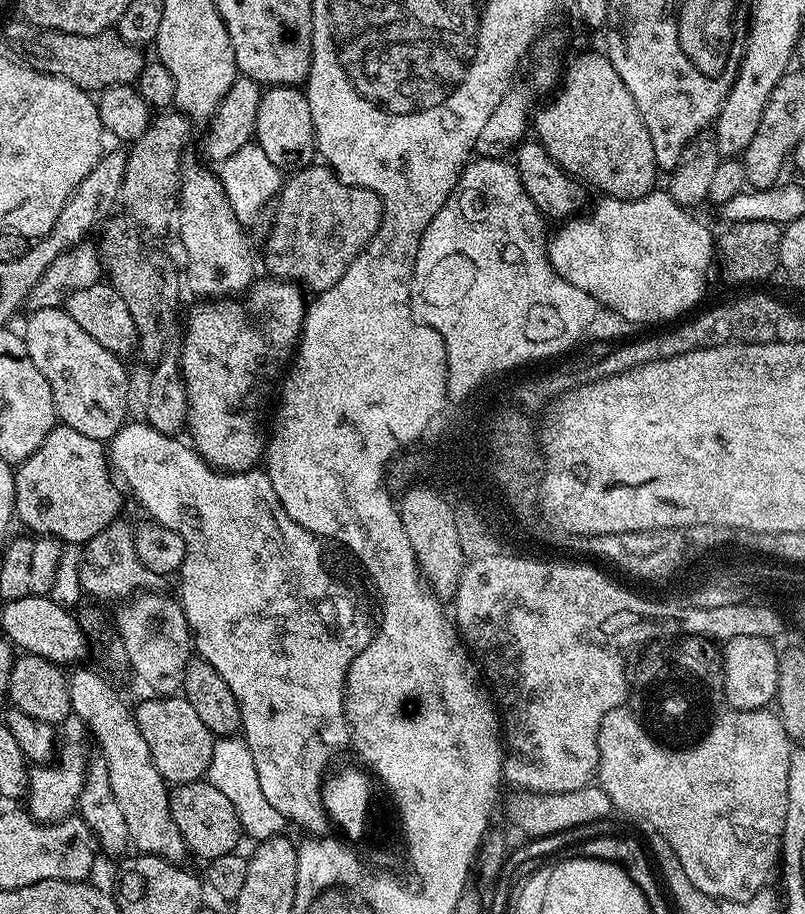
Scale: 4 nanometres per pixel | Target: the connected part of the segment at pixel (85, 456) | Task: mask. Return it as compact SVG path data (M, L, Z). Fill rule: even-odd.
M57 423L50 434L46 434L42 446L38 446L38 450L30 454L30 458L14 468L15 519L21 520L26 527L33 528L28 529L33 533L41 537L52 537L65 545L83 546L90 538L94 538L94 534L113 524L121 515L120 507L124 504L120 492L122 493L122 488L114 479L105 445L94 438L86 438L86 434L78 434L78 430L70 430L70 426L61 423Z

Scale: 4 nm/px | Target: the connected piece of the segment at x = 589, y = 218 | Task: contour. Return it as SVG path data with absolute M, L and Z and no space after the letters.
M654 190L650 194L646 194L645 196L643 196L642 198L638 198L637 200L613 200L611 198L604 198L601 199L601 201L601 204L594 205L592 209L590 209L591 207L589 207L587 211L585 211L583 214L577 214L563 221L563 223L561 223L559 227L557 227L560 229L558 229L557 232L553 234L553 236L551 233L551 235L547 237L546 243L548 245L548 261L550 261L550 263L552 264L552 269L555 270L555 272L557 272L557 274L560 275L561 278L566 282L570 282L574 286L578 286L578 290L586 290L586 294L590 294L591 296L593 296L593 298L596 299L597 305L604 307L605 304L606 307L613 308L613 310L616 311L622 319L629 320L629 322L632 324L660 324L663 322L663 320L672 320L668 322L676 322L679 321L681 318L687 317L689 313L692 312L690 311L691 308L694 307L695 304L703 298L704 291L706 291L708 288L708 271L710 271L711 268L713 271L714 268L714 232L712 236L711 230L708 229L706 225L699 224L699 222L696 221L694 217L692 217L693 213L689 211L689 209L684 208L678 202L674 202L674 198L669 192L667 192L667 190Z

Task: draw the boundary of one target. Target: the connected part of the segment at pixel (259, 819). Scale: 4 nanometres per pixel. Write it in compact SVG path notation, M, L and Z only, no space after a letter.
M239 735L226 736L213 743L206 780L222 794L226 794L226 798L232 796L230 803L237 808L237 816L244 830L260 828L260 840L268 840L271 836L279 836L285 831L285 818L278 814L278 810L274 810L274 806L270 806L270 801L262 795L258 770L254 770L254 757L250 755L248 743Z

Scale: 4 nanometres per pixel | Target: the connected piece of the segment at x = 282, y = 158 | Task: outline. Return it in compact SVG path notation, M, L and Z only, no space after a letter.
M290 84L268 86L261 91L256 111L254 142L282 170L307 168L317 159L316 131L310 118L310 102L299 87Z

